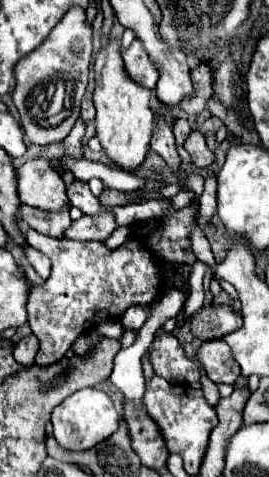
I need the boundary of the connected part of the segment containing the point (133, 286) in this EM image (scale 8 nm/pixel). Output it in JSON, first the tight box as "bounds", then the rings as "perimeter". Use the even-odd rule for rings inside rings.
{"bounds":[26,220,160,368],"perimeter":[[[150,220],[146,230],[142,230],[142,238],[138,236],[138,230],[134,230],[134,236],[116,250],[108,250],[101,241],[56,240],[38,234],[36,230],[26,232],[28,244],[52,260],[50,278],[44,284],[34,286],[28,298],[28,324],[40,340],[40,350],[34,360],[36,366],[46,368],[62,360],[72,342],[84,332],[84,324],[98,326],[104,320],[118,320],[134,304],[152,304],[158,296],[160,280],[158,266],[152,252],[146,248],[144,234],[154,228],[154,220]]]}

